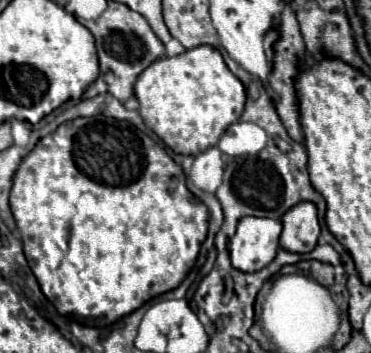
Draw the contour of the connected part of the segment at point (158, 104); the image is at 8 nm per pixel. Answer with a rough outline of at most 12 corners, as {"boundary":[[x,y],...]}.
{"boundary":[[211,45],[151,63],[139,115],[197,155],[241,117],[245,87]]}

